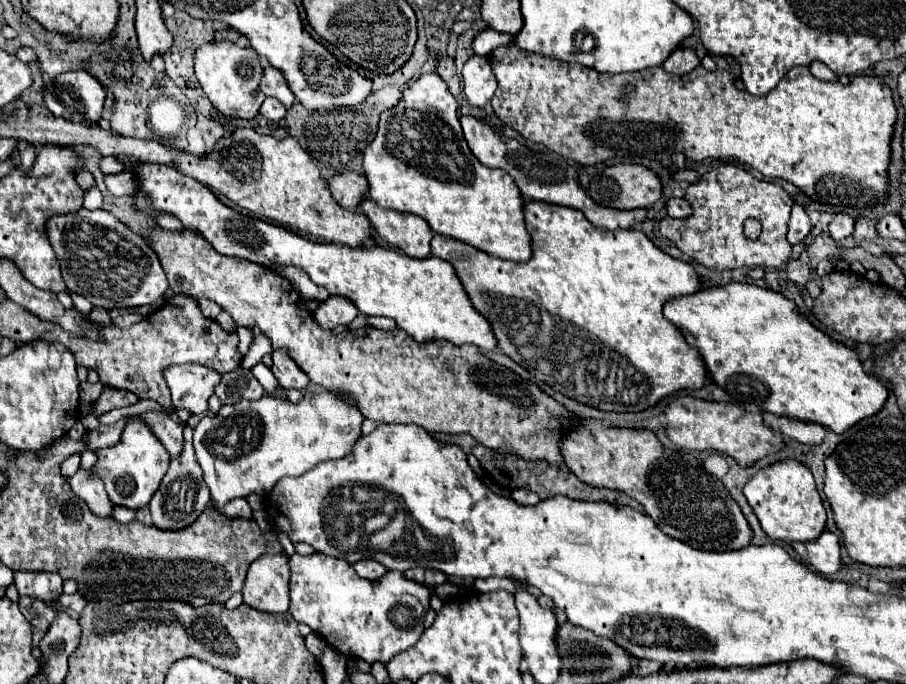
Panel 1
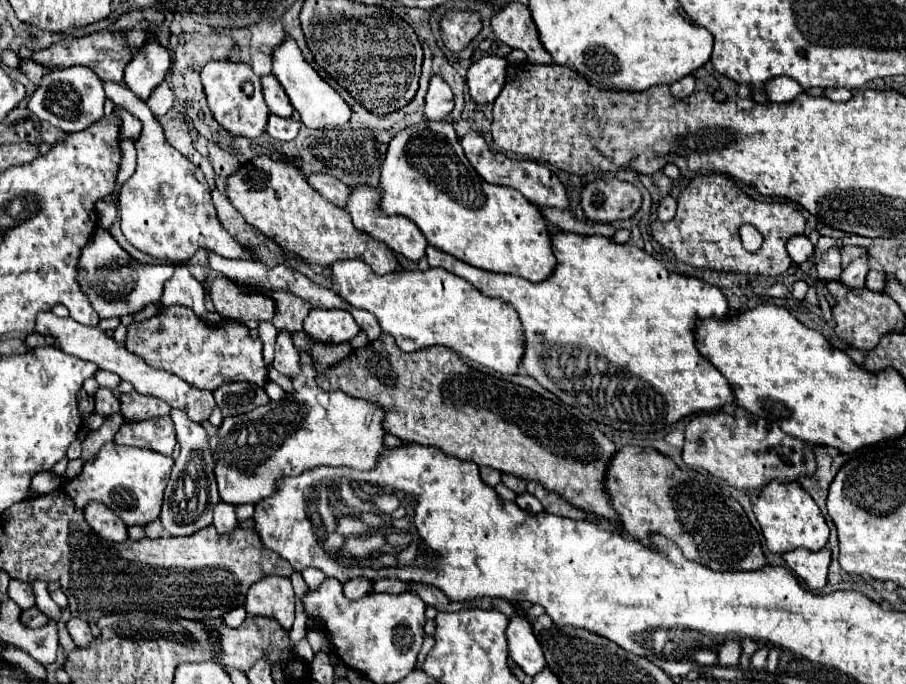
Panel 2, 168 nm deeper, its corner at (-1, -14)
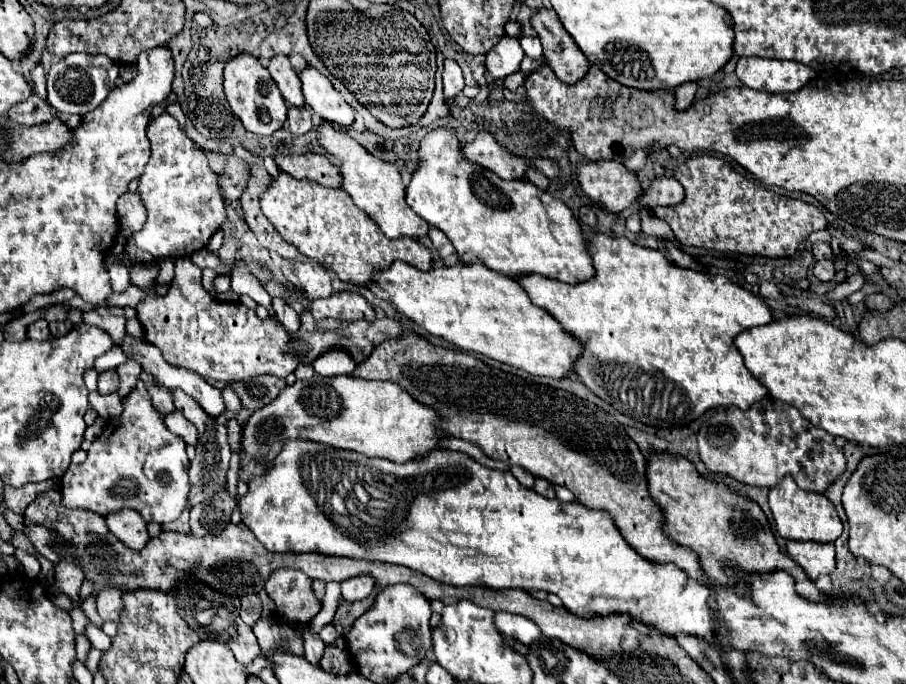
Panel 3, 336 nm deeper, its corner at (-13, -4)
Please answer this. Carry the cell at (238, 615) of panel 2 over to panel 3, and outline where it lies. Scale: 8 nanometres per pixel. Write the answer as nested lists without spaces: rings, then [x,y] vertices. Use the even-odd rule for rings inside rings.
[[[248,595],[248,597],[242,597],[242,609],[240,609],[240,617],[246,625],[254,625],[258,619],[260,619],[260,611],[262,611],[262,603],[258,599],[258,595]]]

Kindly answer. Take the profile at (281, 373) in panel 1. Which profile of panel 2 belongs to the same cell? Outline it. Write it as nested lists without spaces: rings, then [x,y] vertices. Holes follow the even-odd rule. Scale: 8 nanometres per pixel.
[[[278,331],[276,335],[276,351],[274,351],[274,369],[294,377],[300,373],[300,357],[296,353],[296,347],[292,343],[292,335],[288,331]]]

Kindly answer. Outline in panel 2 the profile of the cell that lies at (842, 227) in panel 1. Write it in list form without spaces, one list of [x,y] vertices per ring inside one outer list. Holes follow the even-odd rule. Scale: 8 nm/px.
[[[830,249],[826,251],[818,263],[816,263],[816,273],[820,279],[824,281],[838,281],[842,267],[840,267],[840,251],[838,249]]]

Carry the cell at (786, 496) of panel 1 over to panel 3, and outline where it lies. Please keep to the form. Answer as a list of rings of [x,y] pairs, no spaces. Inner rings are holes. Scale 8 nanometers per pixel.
[[[784,477],[776,487],[768,493],[768,503],[776,521],[776,531],[784,539],[802,539],[802,541],[818,541],[818,543],[834,543],[842,533],[842,521],[832,505],[832,501],[824,493],[804,491],[800,489],[792,477]]]

